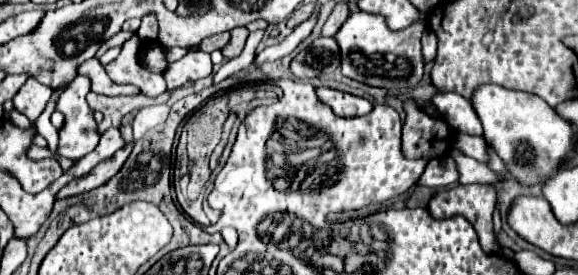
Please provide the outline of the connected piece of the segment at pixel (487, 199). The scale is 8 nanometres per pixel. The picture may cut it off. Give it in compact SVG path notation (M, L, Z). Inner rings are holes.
M457 185L449 191L437 193L429 201L429 213L435 219L447 219L453 215L467 217L485 253L497 253L499 245L493 237L493 211L495 211L495 189L491 185Z

